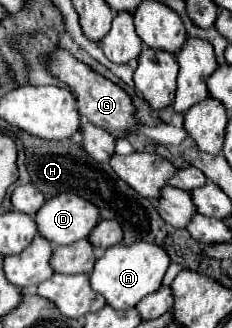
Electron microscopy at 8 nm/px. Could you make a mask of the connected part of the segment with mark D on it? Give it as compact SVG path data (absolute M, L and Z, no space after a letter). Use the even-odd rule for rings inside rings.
M59 194L49 198L35 216L39 236L57 246L87 238L97 220L99 212L95 206L75 194Z

